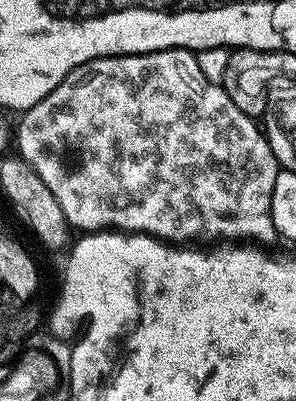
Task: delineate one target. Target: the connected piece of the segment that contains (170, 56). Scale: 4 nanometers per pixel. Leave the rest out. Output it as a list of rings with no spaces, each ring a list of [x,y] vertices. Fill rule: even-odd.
[[[166,48],[164,52],[140,52],[138,56],[106,56],[100,60],[90,60],[85,62],[85,66],[77,66],[77,70],[70,72],[54,90],[41,98],[41,102],[37,102],[37,106],[22,113],[20,120],[23,121],[19,128],[17,124],[18,155],[27,160],[29,166],[37,170],[41,182],[53,190],[53,198],[57,198],[57,206],[61,206],[72,229],[83,228],[79,230],[87,234],[118,230],[128,234],[157,236],[168,242],[195,242],[198,236],[219,236],[215,238],[244,238],[267,246],[271,239],[276,239],[273,218],[270,217],[270,202],[280,171],[279,159],[273,154],[260,125],[235,105],[222,84],[209,82],[209,78],[201,74],[199,58],[194,51]]]

